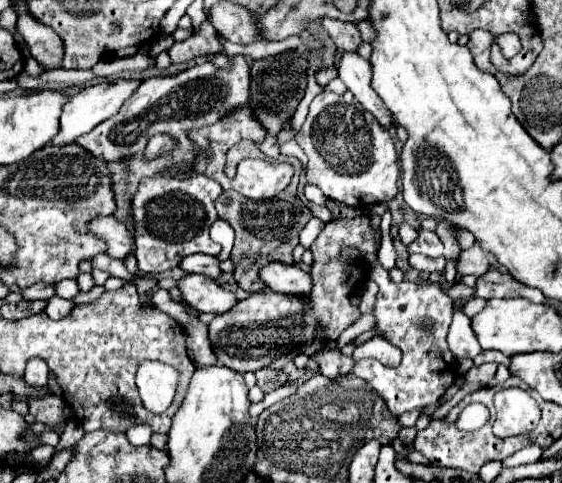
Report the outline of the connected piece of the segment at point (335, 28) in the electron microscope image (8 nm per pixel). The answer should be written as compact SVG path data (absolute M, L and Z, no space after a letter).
M322 18L322 26L328 30L330 38L334 40L336 52L350 52L350 50L360 48L362 38L354 24L346 24L346 22L332 20L332 18Z

